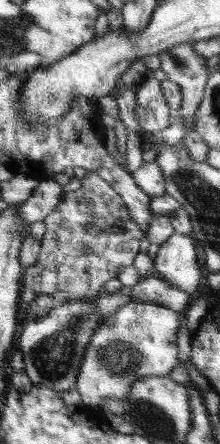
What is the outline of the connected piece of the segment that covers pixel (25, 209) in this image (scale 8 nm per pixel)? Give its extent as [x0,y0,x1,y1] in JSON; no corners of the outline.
[19,179,64,224]

